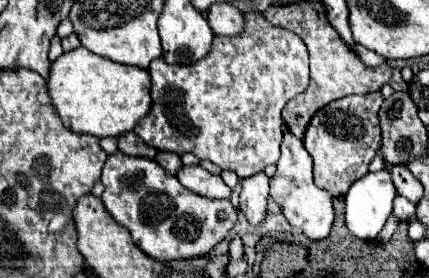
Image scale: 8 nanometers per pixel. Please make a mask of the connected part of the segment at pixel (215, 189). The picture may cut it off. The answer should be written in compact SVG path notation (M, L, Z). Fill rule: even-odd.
M182 165L176 177L186 189L210 199L228 199L232 193L232 189L226 187L218 175L208 173L200 165Z

